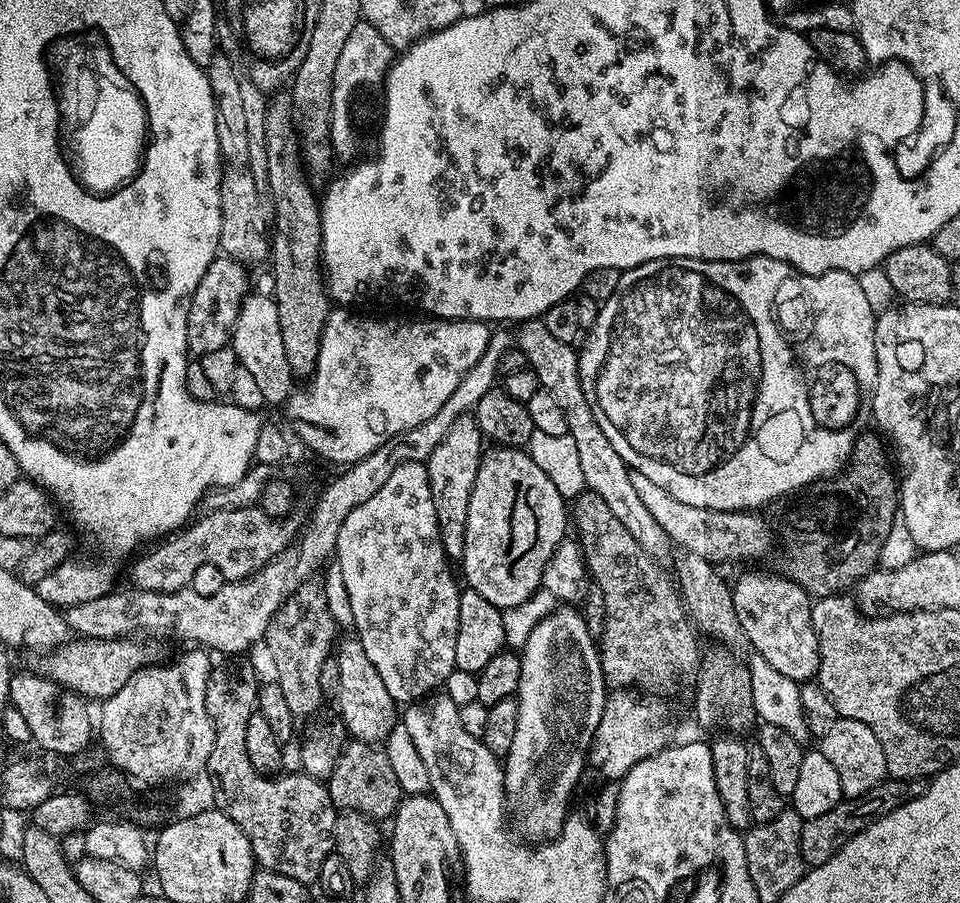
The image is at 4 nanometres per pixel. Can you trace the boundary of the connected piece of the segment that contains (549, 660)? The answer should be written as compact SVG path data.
M560 606L546 618L542 618L542 622L538 622L538 626L530 630L530 638L526 638L518 655L521 674L514 697L518 706L518 730L514 730L514 743L502 760L506 808L514 828L516 823L515 831L520 831L519 835L525 841L547 842L553 840L564 828L565 819L569 815L568 799L571 798L584 768L586 769L592 735L602 718L606 685L597 641L590 630L586 630L583 615L575 607Z

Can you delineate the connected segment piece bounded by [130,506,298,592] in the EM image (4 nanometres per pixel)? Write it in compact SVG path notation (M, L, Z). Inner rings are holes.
M258 506L217 512L205 511L203 515L201 520L193 519L183 530L157 543L153 552L146 553L133 566L130 582L132 588L151 592L177 592L179 588L191 585L194 570L198 570L198 566L207 564L218 566L225 581L244 580L266 567L298 536L295 519L268 516Z

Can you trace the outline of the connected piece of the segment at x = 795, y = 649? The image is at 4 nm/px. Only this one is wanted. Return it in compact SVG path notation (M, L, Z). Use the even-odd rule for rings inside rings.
M748 572L740 576L731 585L734 598L734 614L738 614L738 622L744 631L744 639L750 645L755 655L766 658L774 670L786 674L786 678L797 682L808 682L815 677L820 668L820 651L818 650L818 638L814 634L812 625L813 597L802 586L789 580L787 575L771 576L768 572Z

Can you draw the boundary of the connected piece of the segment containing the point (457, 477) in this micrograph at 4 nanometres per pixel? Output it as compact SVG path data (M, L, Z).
M472 414L458 418L446 438L434 446L426 461L428 466L428 485L430 498L434 498L434 514L438 514L438 530L442 540L442 550L446 550L449 561L460 562L464 558L466 546L466 513L470 511L470 490L478 472L482 455L482 435L478 422Z

